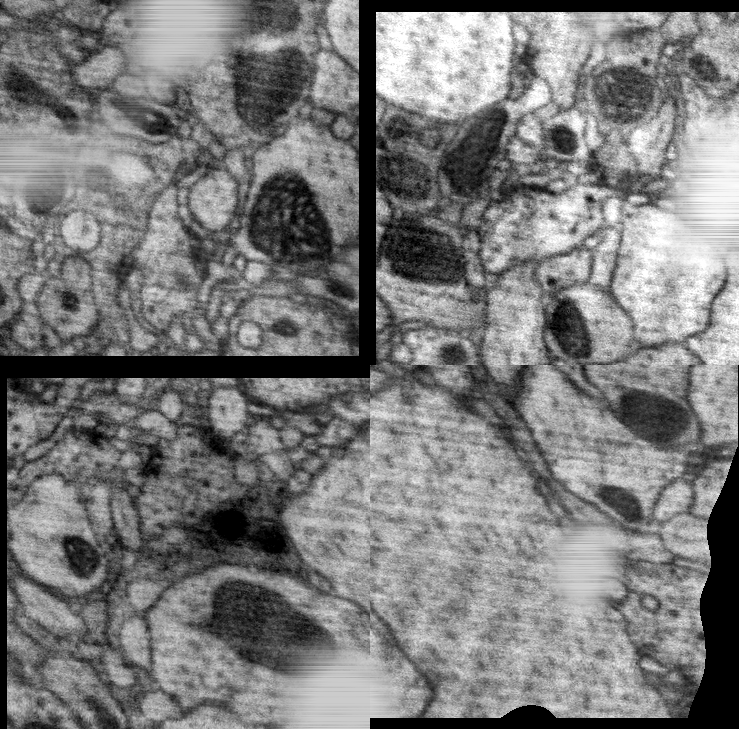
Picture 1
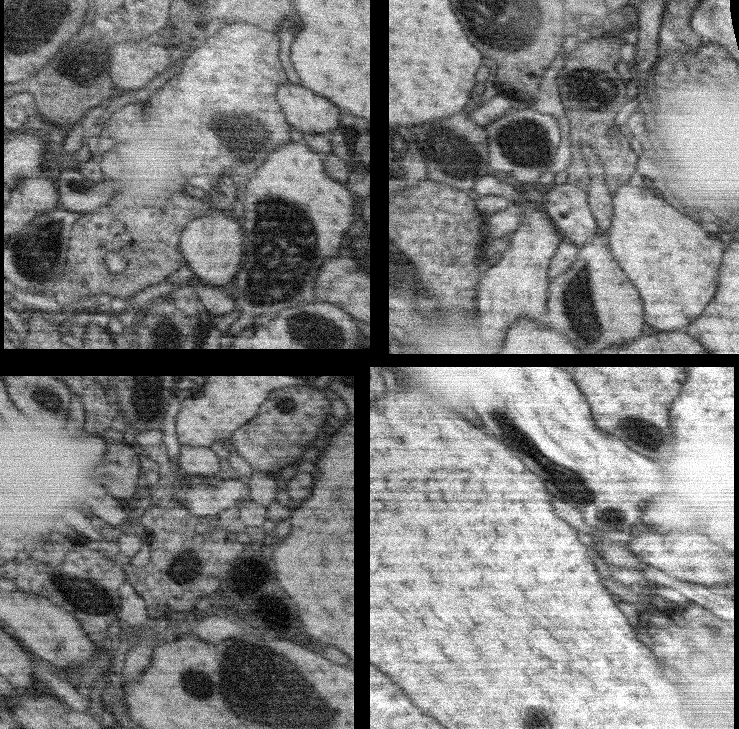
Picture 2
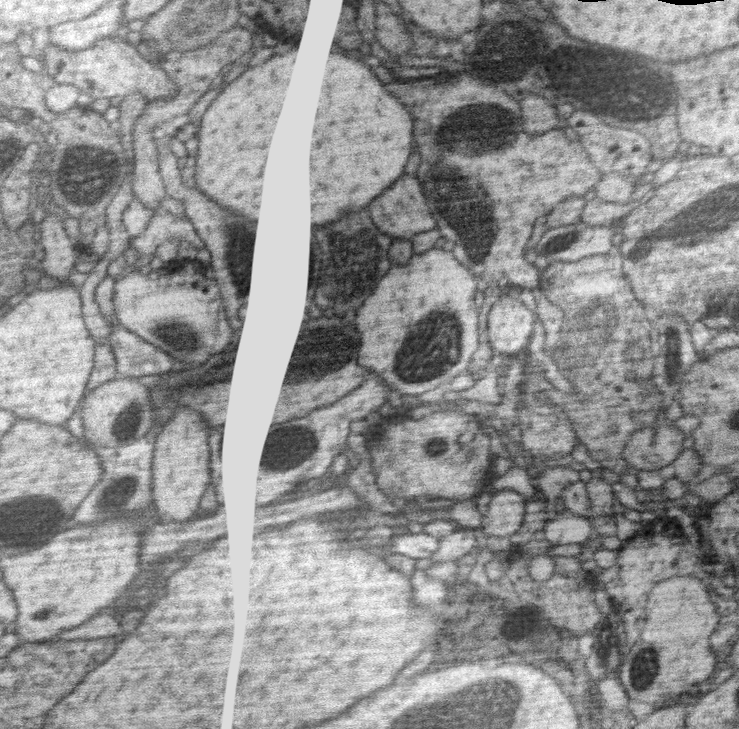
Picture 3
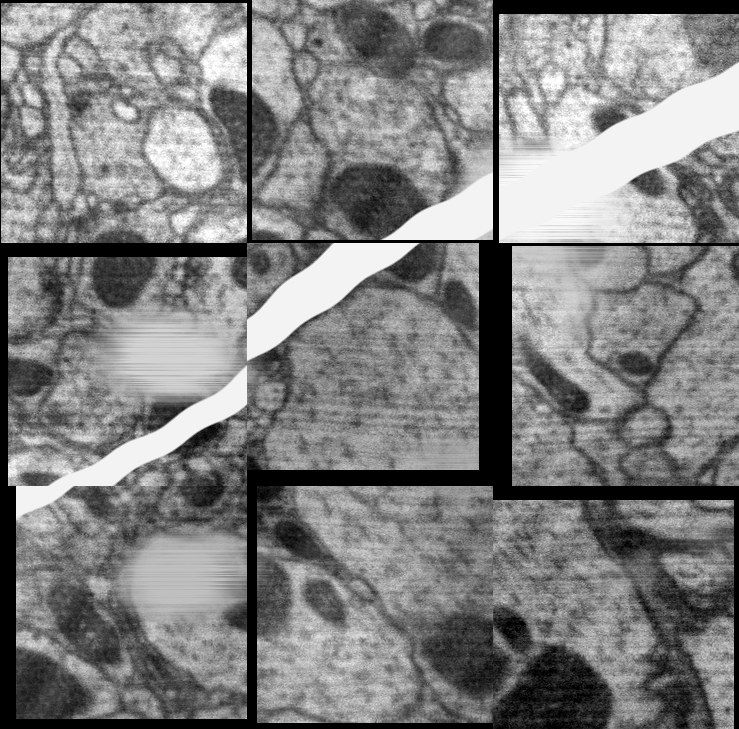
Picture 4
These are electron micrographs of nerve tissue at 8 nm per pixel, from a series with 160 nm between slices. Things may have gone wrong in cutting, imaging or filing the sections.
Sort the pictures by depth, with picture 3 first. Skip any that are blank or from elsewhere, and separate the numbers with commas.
3, 1, 2, 4

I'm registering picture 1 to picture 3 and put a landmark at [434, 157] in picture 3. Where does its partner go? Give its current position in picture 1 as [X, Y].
[309, 45]

